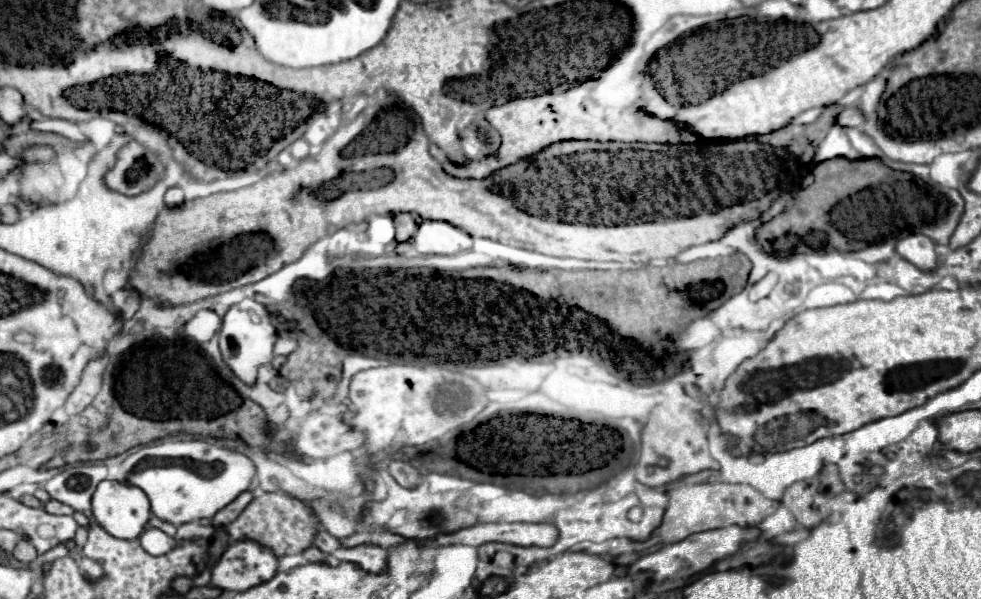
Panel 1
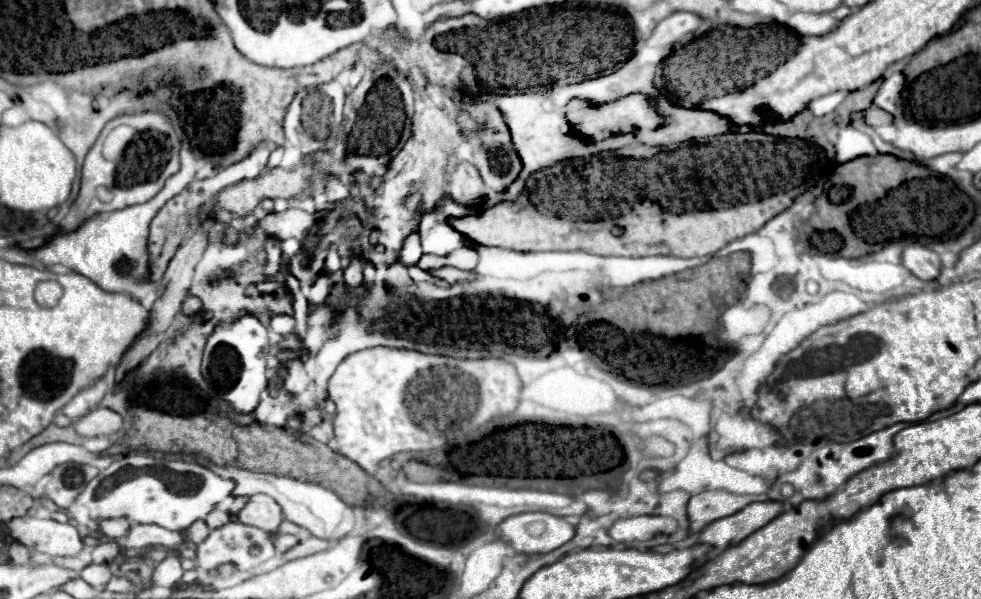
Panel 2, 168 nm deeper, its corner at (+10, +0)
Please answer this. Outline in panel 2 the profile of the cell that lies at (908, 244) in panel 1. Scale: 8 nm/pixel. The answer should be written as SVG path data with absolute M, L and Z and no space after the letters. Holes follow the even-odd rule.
M918 242L906 244L902 254L902 264L920 280L936 280L942 270L940 256Z

